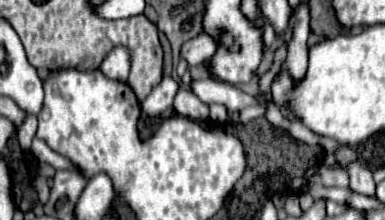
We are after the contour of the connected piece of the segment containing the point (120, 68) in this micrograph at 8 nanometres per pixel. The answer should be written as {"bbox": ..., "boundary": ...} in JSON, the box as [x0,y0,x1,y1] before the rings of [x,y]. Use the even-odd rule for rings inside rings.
{"bbox":[99,46,129,82],"boundary":[[[115,46],[99,68],[107,78],[127,82],[129,76],[129,52],[123,46]]]}

